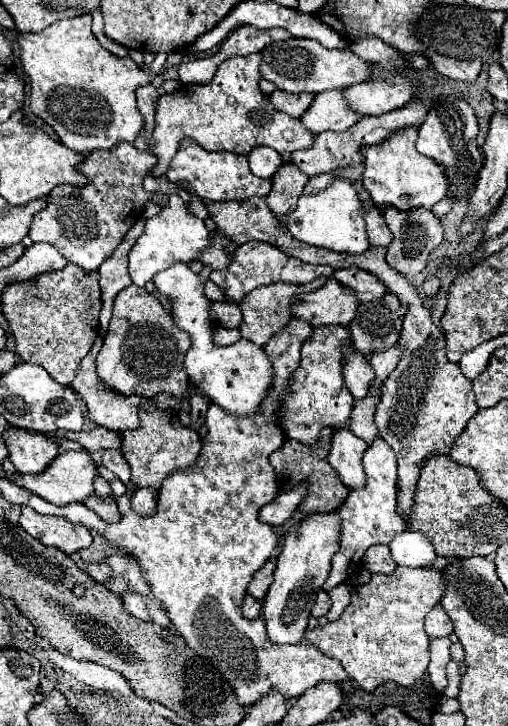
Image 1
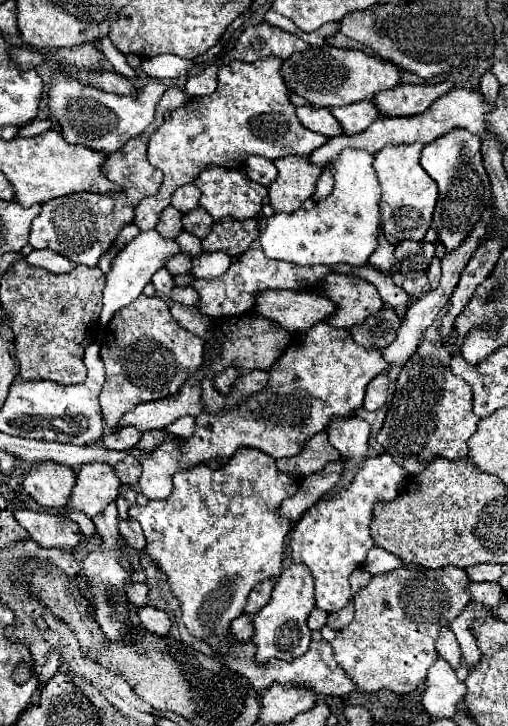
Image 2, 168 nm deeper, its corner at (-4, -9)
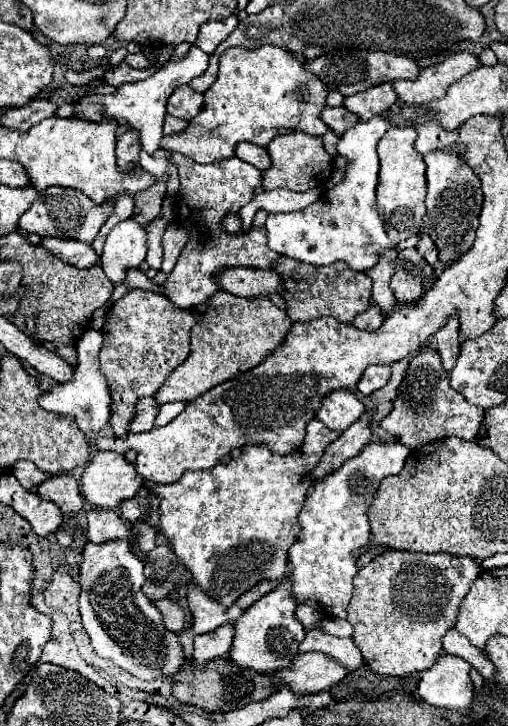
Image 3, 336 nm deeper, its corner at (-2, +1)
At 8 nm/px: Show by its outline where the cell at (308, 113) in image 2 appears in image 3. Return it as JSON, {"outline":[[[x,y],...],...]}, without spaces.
{"outline":[[[344,106],[340,108],[326,108],[320,118],[328,124],[328,128],[332,128],[338,136],[344,134],[348,128],[352,128],[354,124],[360,122],[360,118],[356,114],[352,114],[350,110],[346,110]]]}

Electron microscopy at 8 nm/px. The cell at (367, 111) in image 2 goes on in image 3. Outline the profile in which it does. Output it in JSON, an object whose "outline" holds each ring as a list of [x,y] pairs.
{"outline":[[[378,84],[364,92],[344,98],[344,106],[350,112],[358,114],[360,120],[370,120],[372,116],[386,112],[396,100],[398,100],[398,94],[394,92],[392,84]]]}

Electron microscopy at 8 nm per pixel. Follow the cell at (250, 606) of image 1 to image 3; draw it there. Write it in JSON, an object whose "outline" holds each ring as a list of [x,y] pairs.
{"outline":[[[224,624],[214,632],[196,636],[194,638],[194,652],[192,652],[194,666],[200,668],[218,656],[226,656],[232,646],[232,634],[234,634],[234,626]]]}

